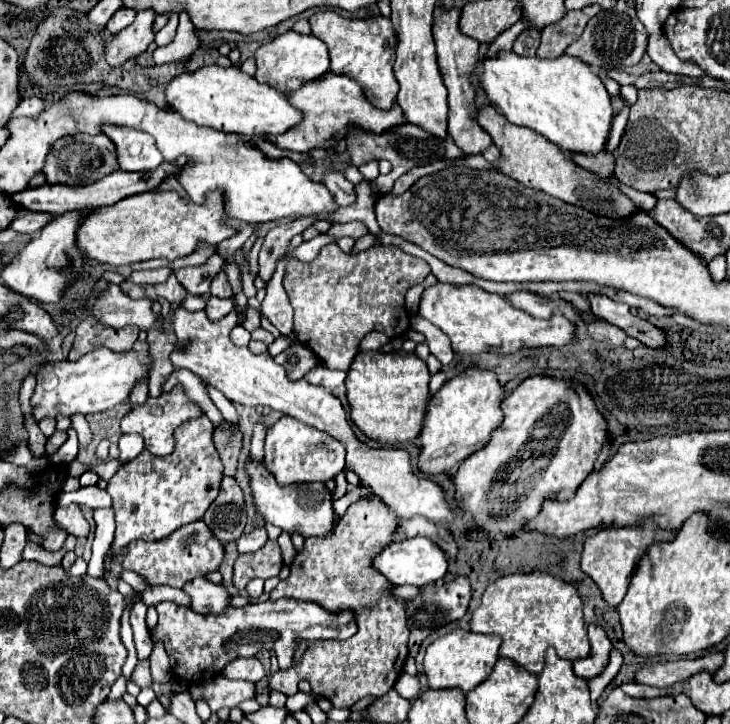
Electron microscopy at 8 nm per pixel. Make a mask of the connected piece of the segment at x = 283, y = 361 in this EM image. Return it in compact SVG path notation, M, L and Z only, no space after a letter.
M305 344L291 346L289 350L285 350L279 356L275 356L275 362L281 364L281 366L285 366L285 370L287 370L287 374L289 374L291 380L299 380L307 372L311 372L313 368L319 366L317 356Z

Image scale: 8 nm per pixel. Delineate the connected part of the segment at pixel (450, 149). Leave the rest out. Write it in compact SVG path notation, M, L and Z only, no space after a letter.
M413 124L395 126L383 134L373 134L373 132L365 134L359 128L351 128L349 136L347 136L347 152L351 154L355 166L361 166L361 164L371 162L371 160L389 160L393 166L393 172L395 172L395 180L415 166L425 166L425 164L431 164L435 160L457 160L457 158L467 156L465 152L461 152L455 146L455 142L451 138L447 138L447 140L435 138L429 132L423 132L423 128L413 126Z

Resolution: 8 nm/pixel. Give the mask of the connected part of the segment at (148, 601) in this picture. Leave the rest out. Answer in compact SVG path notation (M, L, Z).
M150 586L141 593L141 600L148 607L156 606L162 601L173 601L191 608L190 597L181 589L169 586Z

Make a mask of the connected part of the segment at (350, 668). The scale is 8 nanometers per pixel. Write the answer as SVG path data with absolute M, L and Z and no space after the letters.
M361 498L347 508L331 536L305 540L303 552L299 552L291 564L291 576L275 586L271 600L309 600L331 612L355 608L359 632L349 640L309 642L301 664L271 674L271 690L291 696L297 692L301 680L309 680L315 694L331 700L335 708L351 708L365 696L379 698L393 688L407 658L409 628L403 606L405 602L391 596L393 584L371 568L371 560L391 544L397 524L399 518L395 512L383 506L379 498Z

